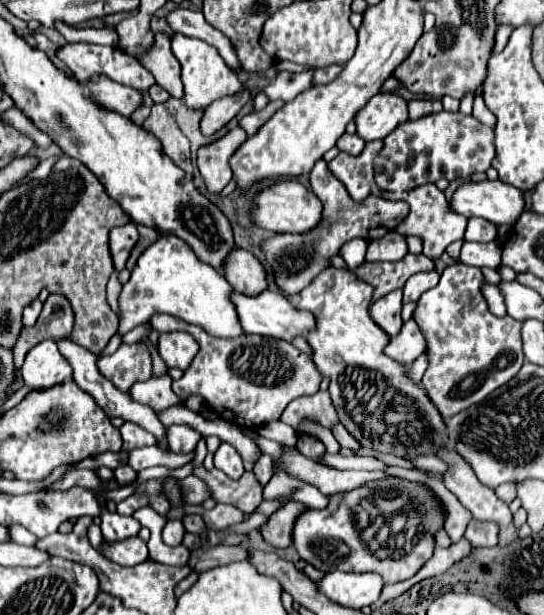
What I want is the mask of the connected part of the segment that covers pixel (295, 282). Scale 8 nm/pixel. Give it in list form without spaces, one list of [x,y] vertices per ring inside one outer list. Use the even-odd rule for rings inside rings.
[[[320,159],[314,169],[310,171],[310,185],[312,185],[312,191],[316,193],[316,197],[322,201],[324,205],[324,211],[322,211],[322,219],[318,221],[318,225],[312,229],[312,231],[304,231],[304,233],[298,233],[298,235],[272,235],[268,239],[264,239],[260,243],[260,249],[268,261],[268,265],[272,267],[272,273],[274,273],[274,281],[278,285],[278,289],[284,293],[284,295],[296,295],[300,293],[304,287],[310,285],[310,281],[326,267],[330,267],[330,259],[334,255],[340,253],[340,247],[350,241],[350,239],[364,239],[364,241],[374,241],[374,239],[380,239],[384,237],[386,233],[394,231],[408,215],[408,203],[406,201],[388,201],[384,197],[366,197],[362,203],[350,199],[346,187],[328,171],[328,165],[324,159]]]

